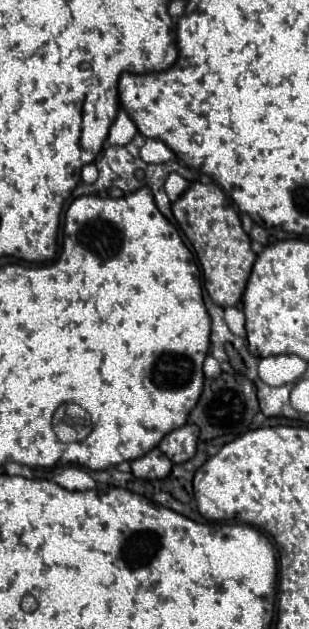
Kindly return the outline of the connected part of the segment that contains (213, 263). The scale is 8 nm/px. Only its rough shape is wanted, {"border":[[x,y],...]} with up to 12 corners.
{"border":[[191,183],[173,217],[221,307],[243,297],[257,257],[217,185]]}

